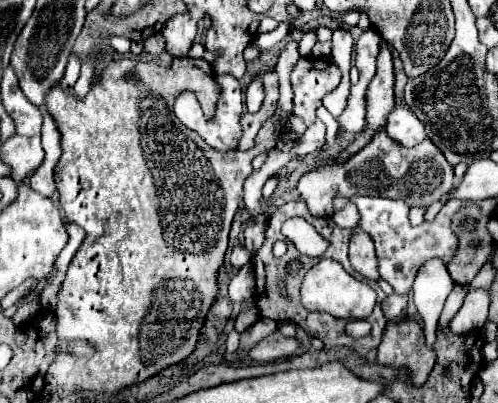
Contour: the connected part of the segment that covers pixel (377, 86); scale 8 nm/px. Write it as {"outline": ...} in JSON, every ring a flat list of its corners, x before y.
{"outline":[[381,38,377,56,377,74,367,88,367,128,349,144,345,152,339,154,339,162,347,160,351,154,359,152,373,134,387,122,387,114,393,110,393,60,387,42]]}

